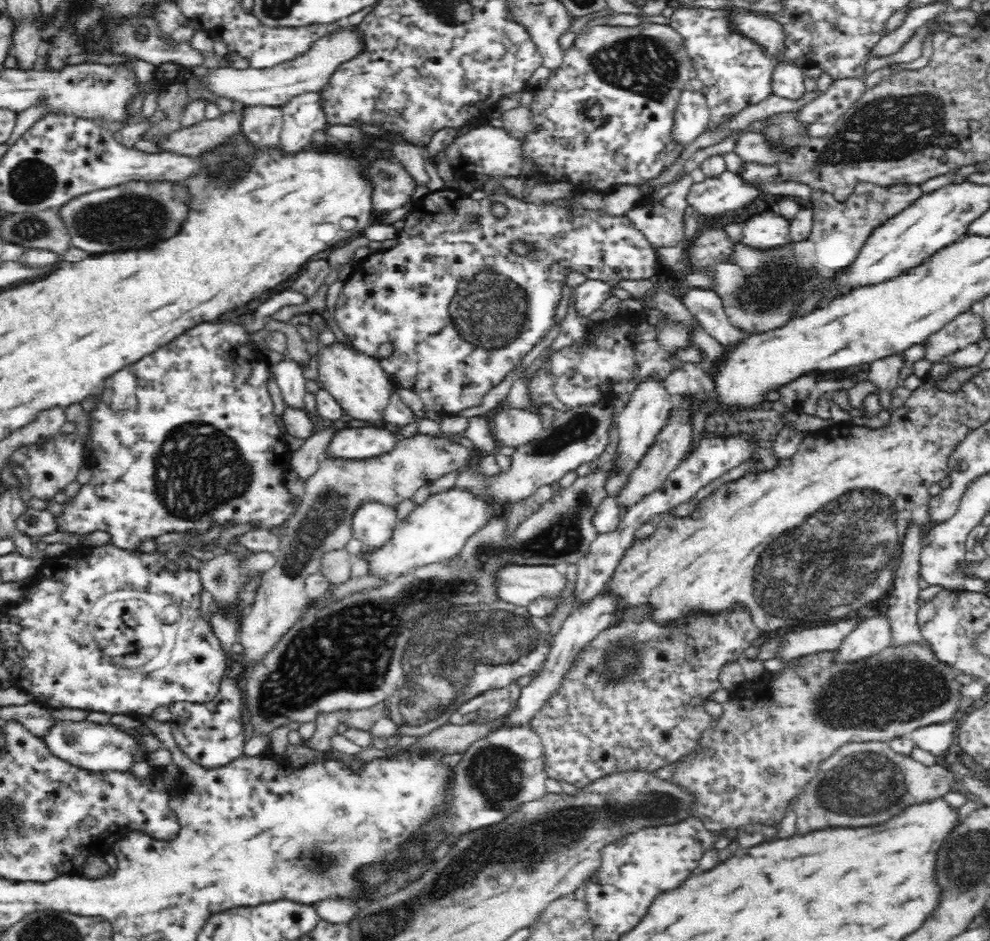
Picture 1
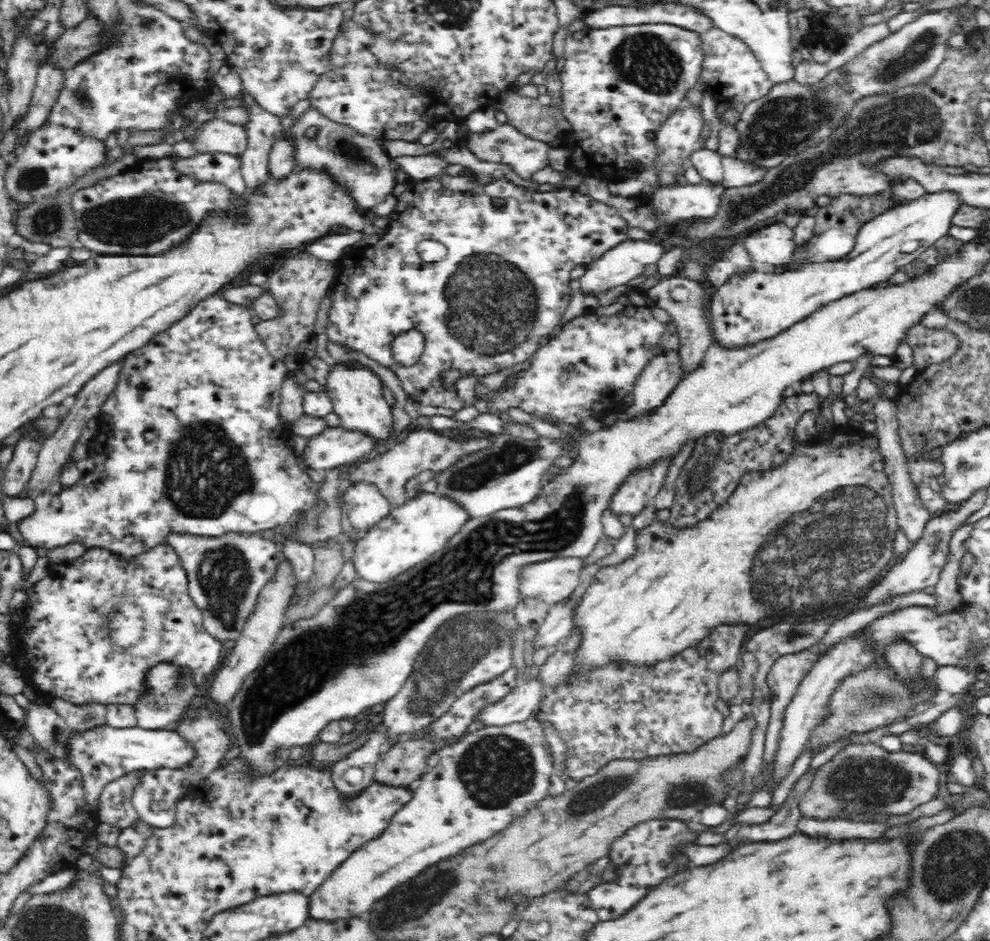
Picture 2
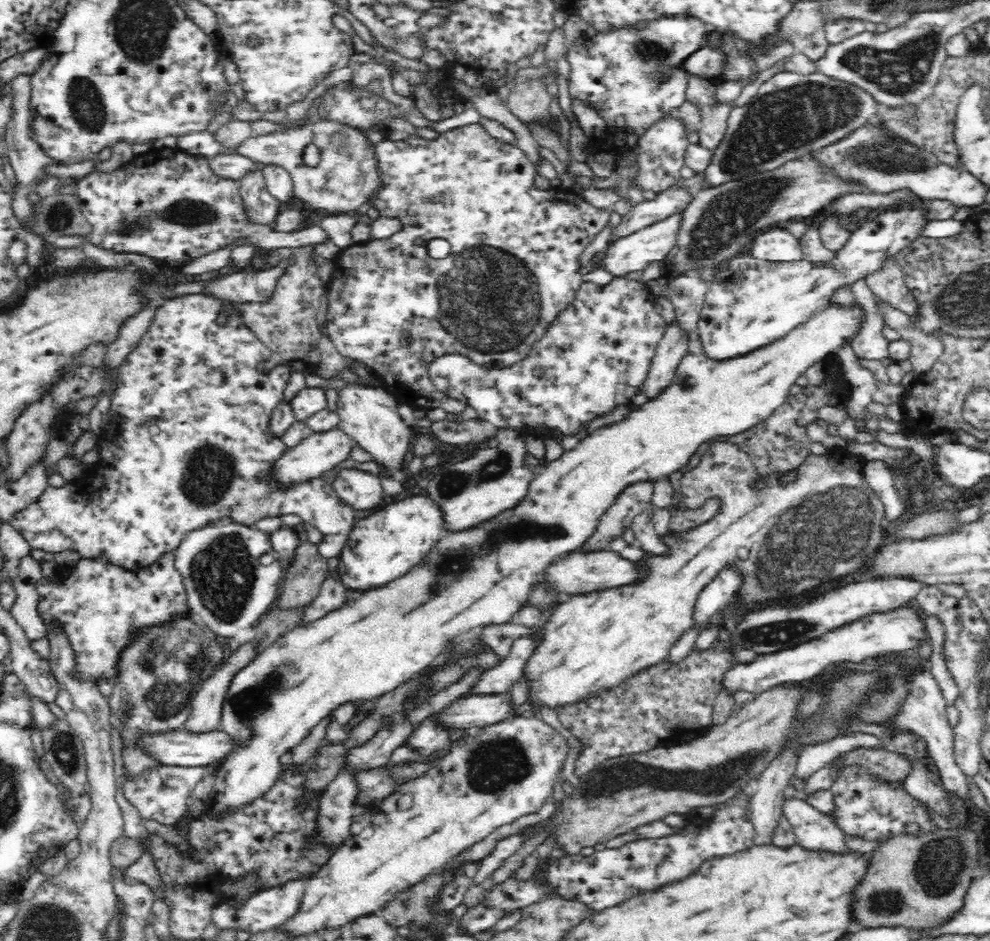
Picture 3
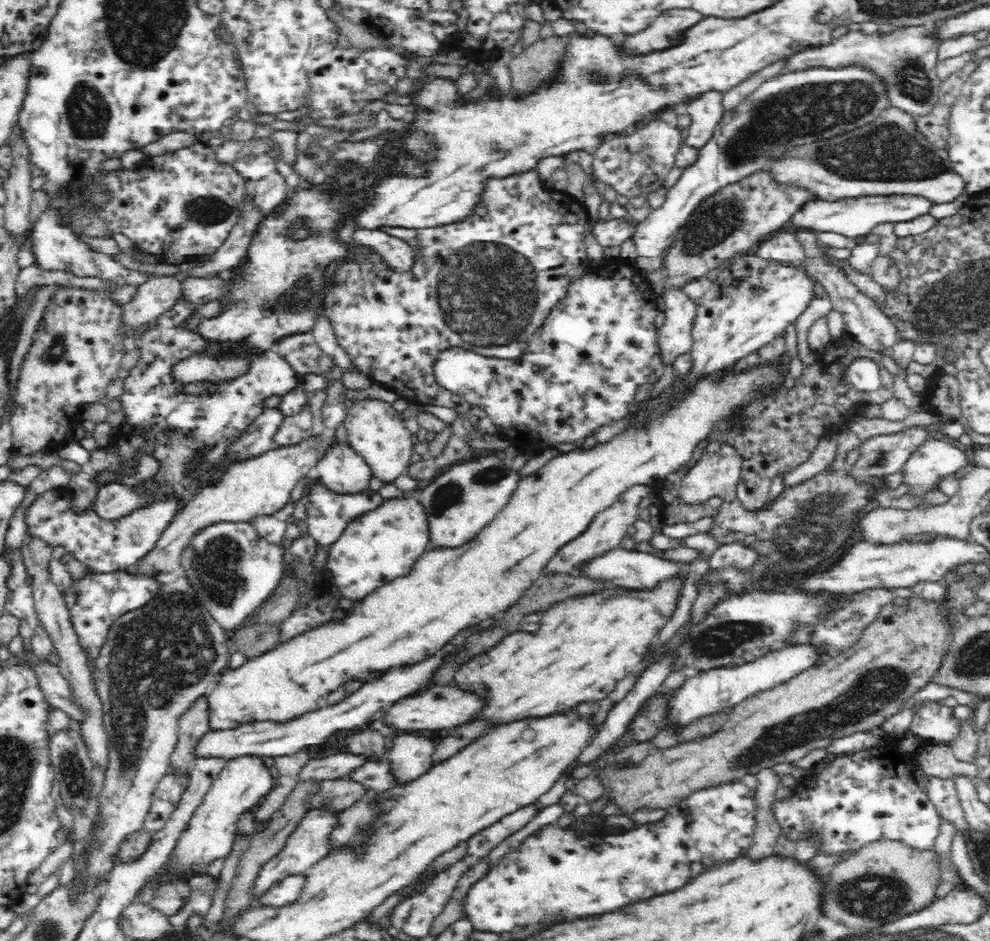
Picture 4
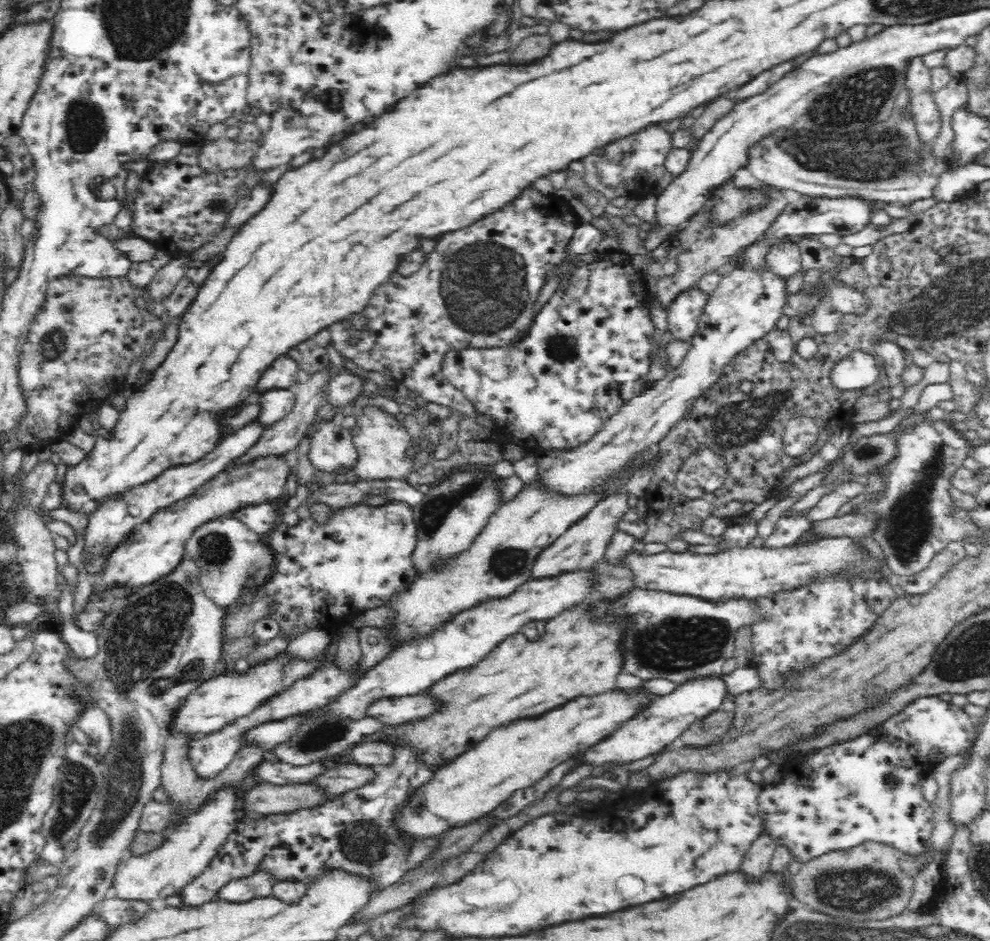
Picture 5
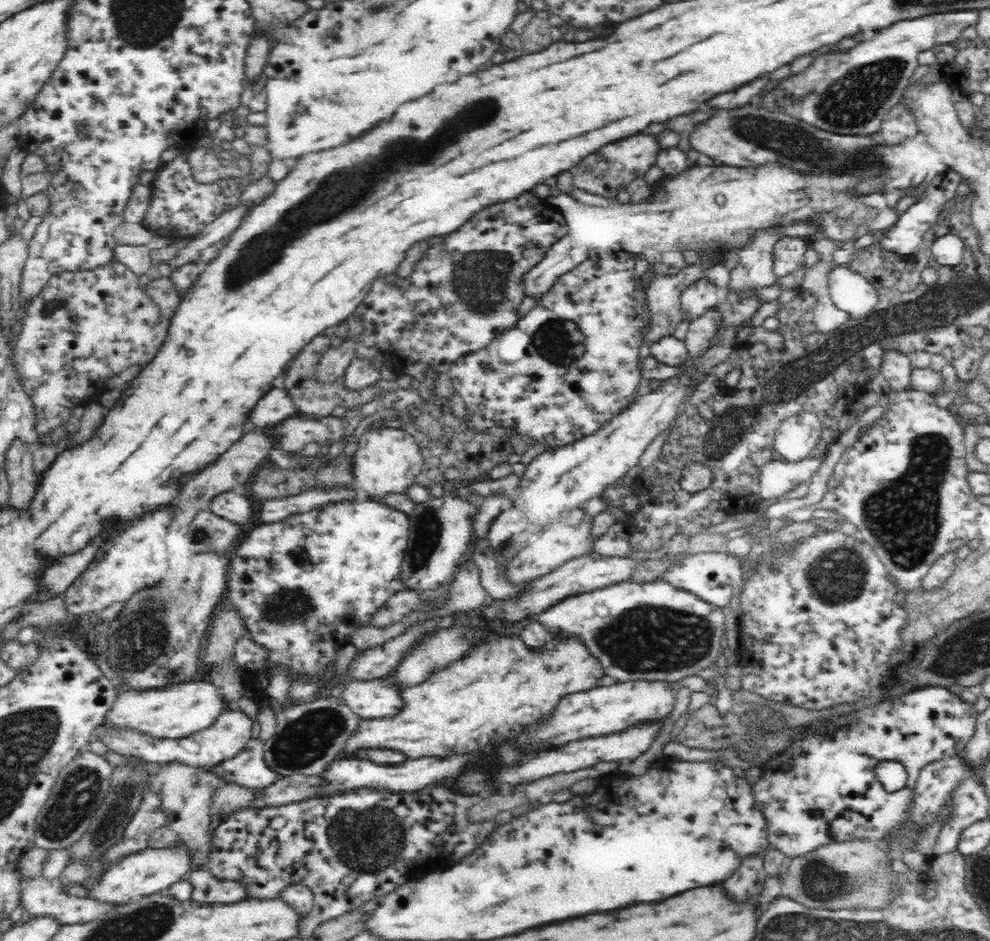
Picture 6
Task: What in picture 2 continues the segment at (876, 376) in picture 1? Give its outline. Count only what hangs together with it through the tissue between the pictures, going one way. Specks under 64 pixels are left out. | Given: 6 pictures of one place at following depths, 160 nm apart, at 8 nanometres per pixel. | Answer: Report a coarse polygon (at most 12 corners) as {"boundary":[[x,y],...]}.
{"boundary":[[876,398],[874,432],[898,525],[914,544],[931,513],[910,476],[897,404]]}

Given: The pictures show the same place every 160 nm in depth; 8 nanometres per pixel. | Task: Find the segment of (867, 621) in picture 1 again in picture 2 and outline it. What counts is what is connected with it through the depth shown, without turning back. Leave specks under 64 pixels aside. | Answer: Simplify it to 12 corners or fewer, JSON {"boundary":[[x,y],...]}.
{"boundary":[[846,638],[802,677],[773,760],[782,784],[842,679],[871,668],[869,647]]}

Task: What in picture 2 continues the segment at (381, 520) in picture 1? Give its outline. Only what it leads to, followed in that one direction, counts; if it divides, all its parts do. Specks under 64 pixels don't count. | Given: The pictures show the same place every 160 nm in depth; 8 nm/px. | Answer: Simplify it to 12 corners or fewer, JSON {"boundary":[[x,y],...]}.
{"boundary":[[358,481],[342,500],[356,532],[393,507],[374,483]]}

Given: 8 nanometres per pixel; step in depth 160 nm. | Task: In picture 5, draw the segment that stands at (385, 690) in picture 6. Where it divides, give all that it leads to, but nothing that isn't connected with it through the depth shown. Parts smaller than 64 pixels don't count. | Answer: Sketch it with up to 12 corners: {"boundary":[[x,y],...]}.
{"boundary":[[416,696],[380,697],[366,717],[388,726],[422,720],[435,702]]}

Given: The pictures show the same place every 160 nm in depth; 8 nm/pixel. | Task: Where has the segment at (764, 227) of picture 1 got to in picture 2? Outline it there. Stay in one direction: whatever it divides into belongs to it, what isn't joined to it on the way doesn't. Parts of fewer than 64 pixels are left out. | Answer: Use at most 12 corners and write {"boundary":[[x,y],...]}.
{"boundary":[[782,220],[743,244],[752,262],[788,266],[797,256],[793,230]]}

